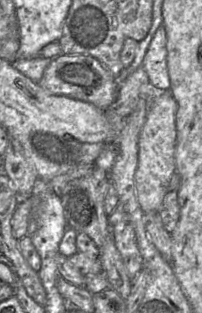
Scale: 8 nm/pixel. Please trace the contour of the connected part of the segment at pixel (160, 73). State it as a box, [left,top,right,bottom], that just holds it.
[141,25,170,90]

